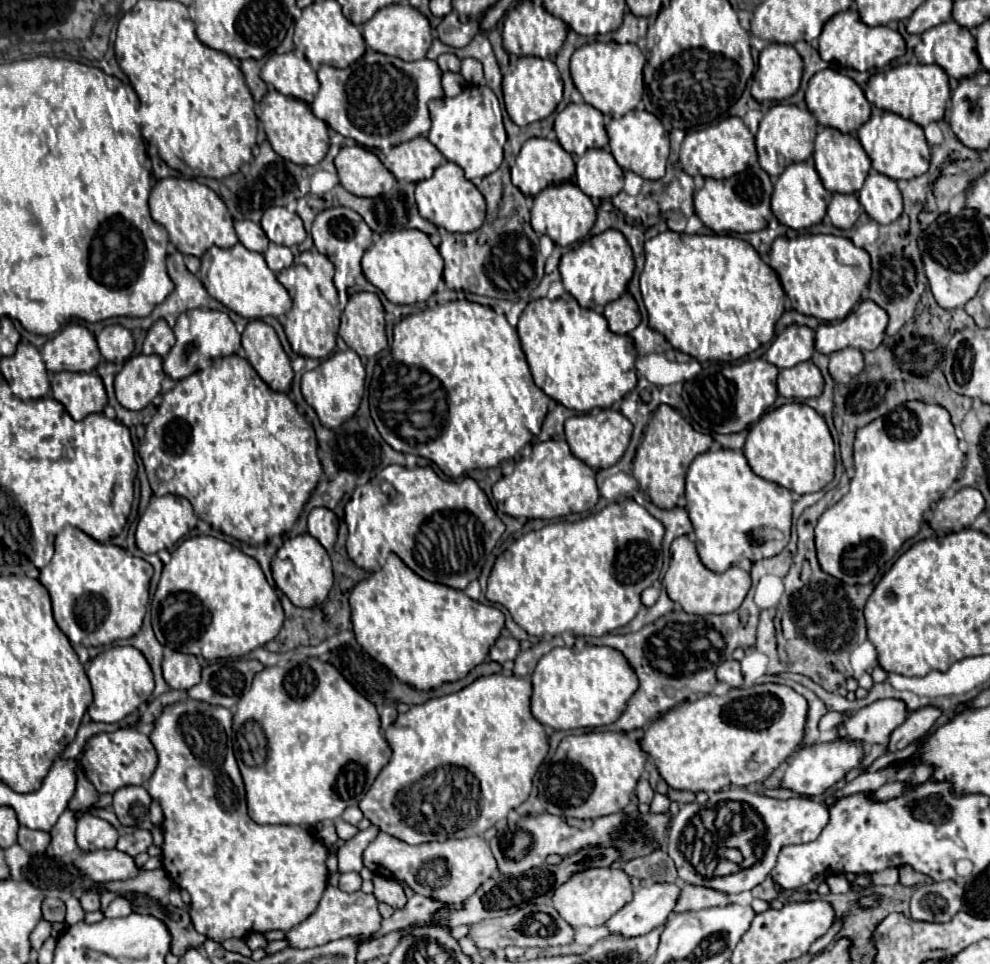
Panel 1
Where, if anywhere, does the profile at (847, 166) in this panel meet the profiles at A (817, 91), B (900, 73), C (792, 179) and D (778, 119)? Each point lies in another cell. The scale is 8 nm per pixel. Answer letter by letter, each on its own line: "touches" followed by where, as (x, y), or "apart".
A: touches (837, 129)
B: apart
C: touches (819, 178)
D: touches (813, 143)

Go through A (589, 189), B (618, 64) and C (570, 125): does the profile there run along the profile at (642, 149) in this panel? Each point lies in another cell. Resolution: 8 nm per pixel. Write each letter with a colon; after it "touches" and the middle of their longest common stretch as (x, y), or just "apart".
A: touches (615, 160)
B: touches (624, 114)
C: touches (606, 134)

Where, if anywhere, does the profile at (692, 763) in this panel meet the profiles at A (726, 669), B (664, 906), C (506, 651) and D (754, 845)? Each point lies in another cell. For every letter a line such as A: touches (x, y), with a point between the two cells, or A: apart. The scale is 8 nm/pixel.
A: touches (735, 687)
B: apart
C: apart
D: touches (728, 787)

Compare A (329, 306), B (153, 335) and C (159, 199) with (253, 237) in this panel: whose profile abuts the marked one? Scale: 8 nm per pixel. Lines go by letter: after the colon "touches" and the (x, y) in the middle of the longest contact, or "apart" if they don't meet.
A: apart
B: apart
C: touches (235, 231)

